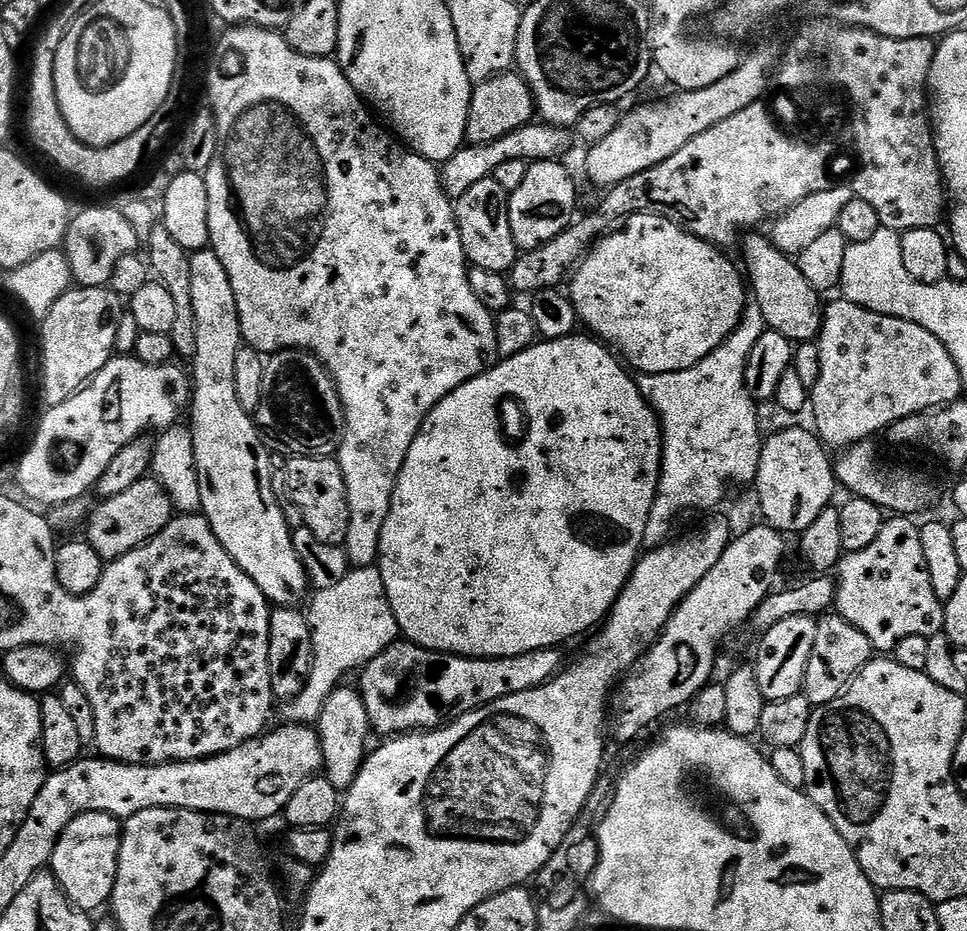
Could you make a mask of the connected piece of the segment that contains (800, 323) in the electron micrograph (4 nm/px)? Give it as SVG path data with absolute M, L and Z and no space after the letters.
M749 233L742 245L744 244L744 260L747 264L744 270L751 293L752 290L754 292L754 302L762 310L765 325L794 344L815 341L823 324L820 294L802 277L799 265L787 253L778 250L767 235L760 234L762 233Z

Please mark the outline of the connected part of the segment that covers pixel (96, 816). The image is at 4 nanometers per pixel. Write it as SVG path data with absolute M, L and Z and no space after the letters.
M86 811L68 823L56 843L50 870L63 888L64 895L82 912L95 913L95 908L100 908L103 904L105 907L112 899L118 870L121 831L121 821L109 812Z

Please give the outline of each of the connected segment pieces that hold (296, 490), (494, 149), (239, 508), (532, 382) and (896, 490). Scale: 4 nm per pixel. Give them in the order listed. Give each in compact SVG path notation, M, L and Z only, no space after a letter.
M294 456L284 468L284 484L288 487L288 500L300 511L303 527L309 528L327 544L343 545L348 533L350 510L346 482L342 470L335 459L326 456Z
M533 122L490 144L460 148L458 154L454 154L454 158L450 158L440 168L440 181L446 194L455 201L462 198L466 194L466 190L470 190L478 182L491 178L494 170L498 170L498 166L502 166L502 162L507 160L526 160L529 162L560 160L571 150L572 140L574 144L574 136L569 129L555 128L543 122Z
M211 250L193 252L190 255L190 298L194 298L194 326L198 330L196 352L190 357L190 429L193 434L198 486L201 488L200 512L212 527L218 542L222 542L226 554L234 558L236 565L256 583L258 590L262 590L269 602L278 606L303 605L310 596L310 581L292 541L293 529L288 528L288 520L272 489L273 457L256 427L255 419L246 410L242 410L242 402L238 402L238 393L234 387L234 362L242 347L234 286L230 286L230 277L222 267L222 262L218 262L218 254Z
M573 334L561 340L536 342L533 343L532 347L527 348L525 352L519 352L513 356L501 359L487 370L481 372L479 376L475 376L462 386L458 386L458 390L454 390L442 402L438 402L438 406L434 406L434 410L425 418L423 426L420 427L420 433L414 438L414 442L406 454L406 462L396 479L394 494L390 502L390 514L386 514L386 522L382 526L380 554L378 557L378 567L382 574L382 582L386 586L386 598L392 607L397 629L403 635L405 632L408 635L405 637L411 643L421 644L423 648L429 648L435 652L453 652L456 656L483 656L485 660L493 660L503 656L526 654L527 652L542 650L543 648L556 648L560 646L563 640L570 640L578 635L579 632L586 631L587 628L593 627L592 629L595 629L597 624L611 612L612 604L624 588L629 574L634 570L637 560L642 555L642 549L645 547L646 522L650 522L650 510L654 506L654 498L660 485L660 463L664 453L664 437L660 431L660 417L652 409L652 405L644 401L644 396L640 393L639 383L635 379L631 380L628 377L629 369L601 341L589 338L587 335L584 335L585 337L580 335Z
M865 442L853 444L843 453L844 456L834 464L837 481L849 488L853 497L861 496L870 502L874 502L879 508L883 508L892 514L913 514L928 508L932 504L932 484L920 472L911 472L908 468L900 468L897 472L891 472L880 465L876 457L875 443Z

